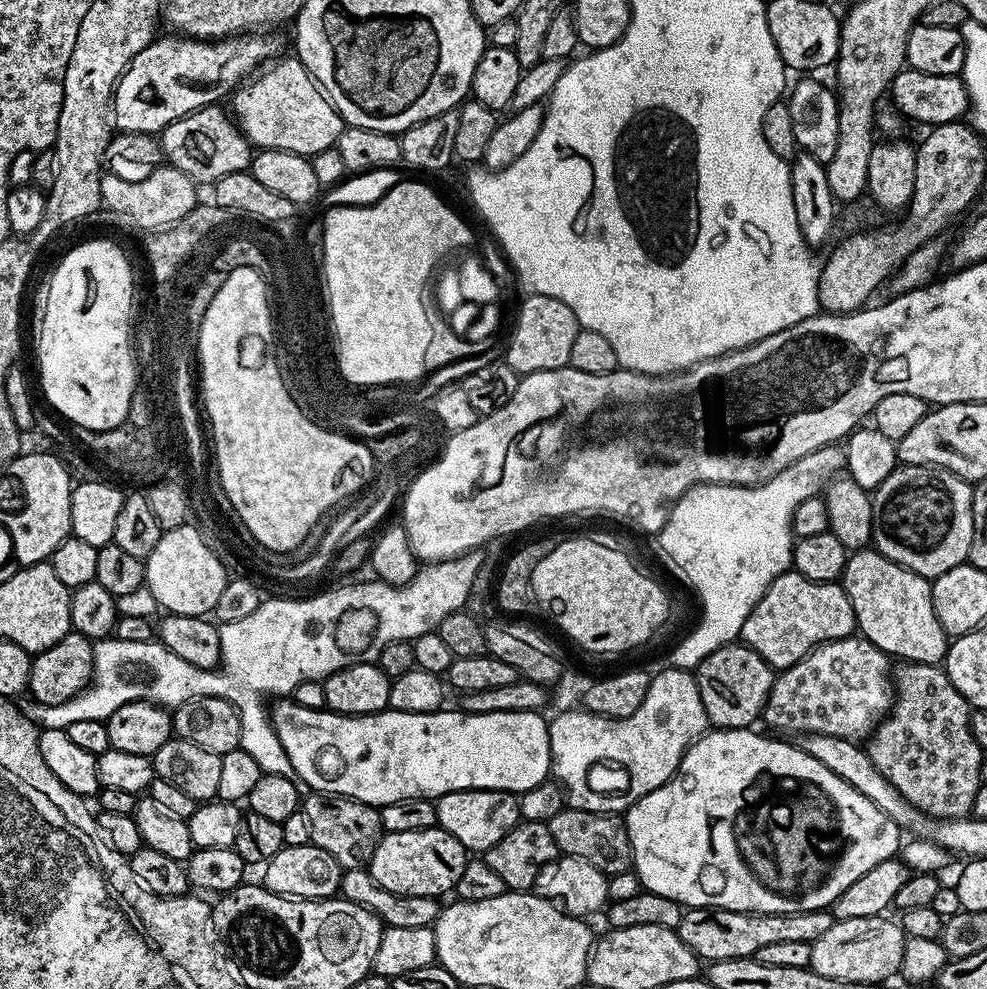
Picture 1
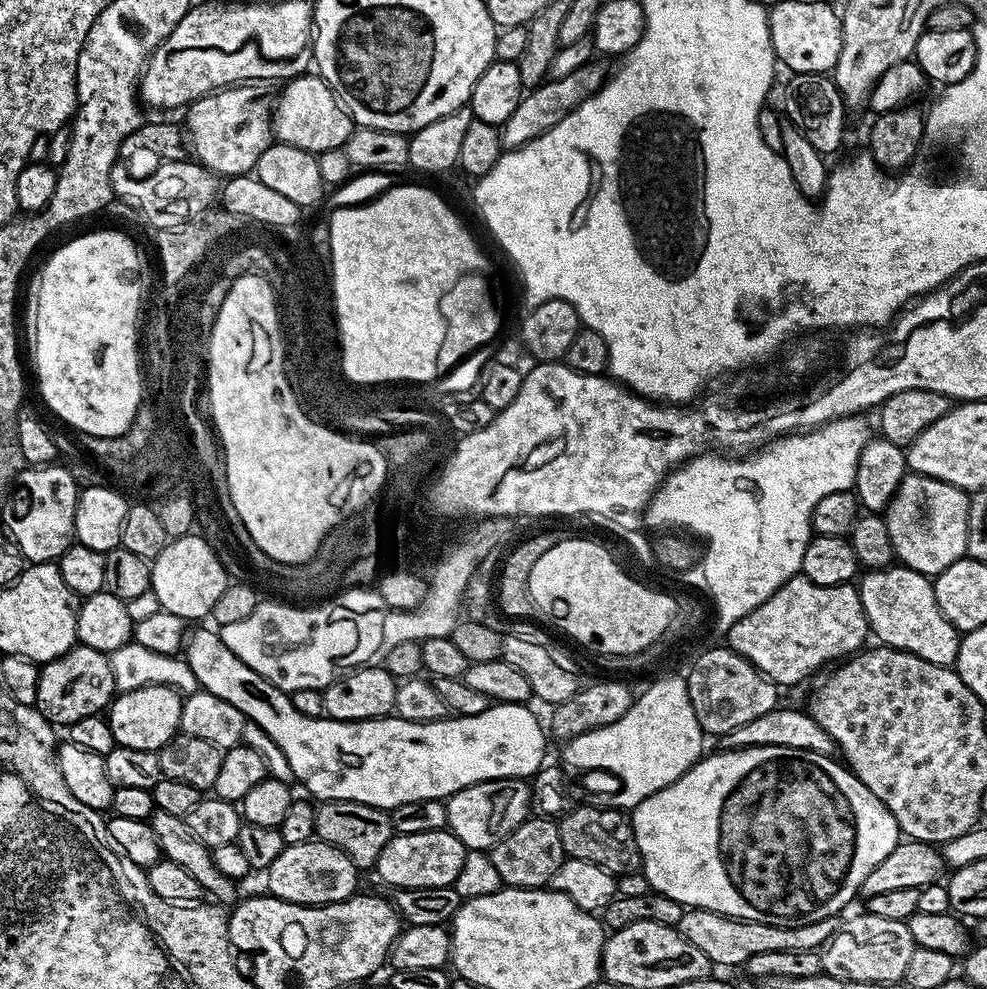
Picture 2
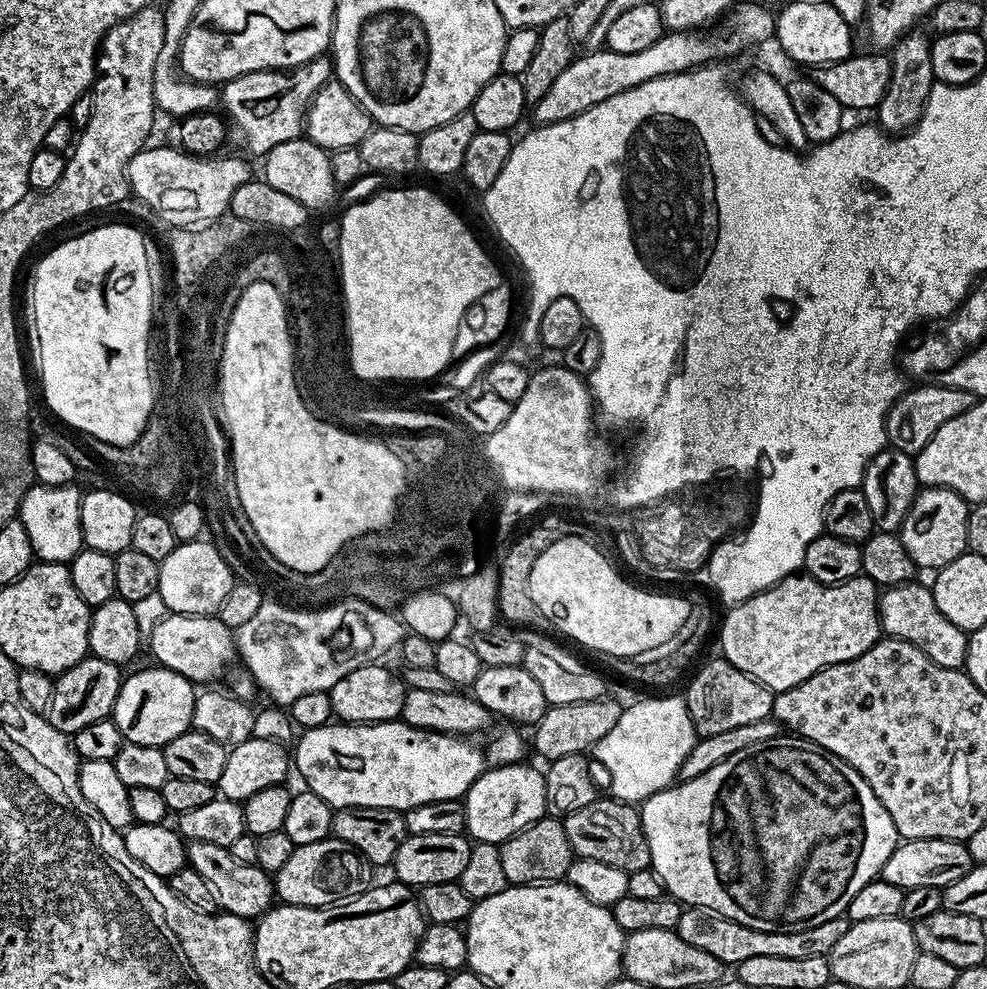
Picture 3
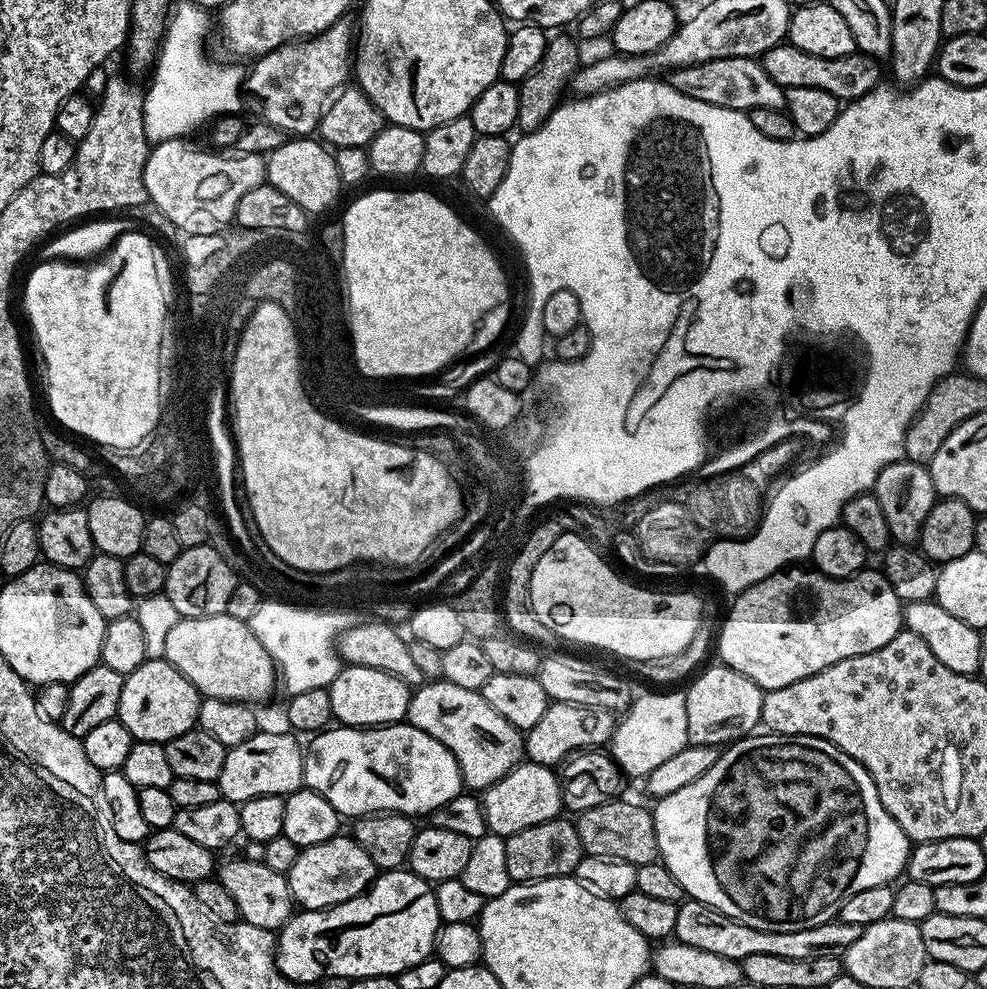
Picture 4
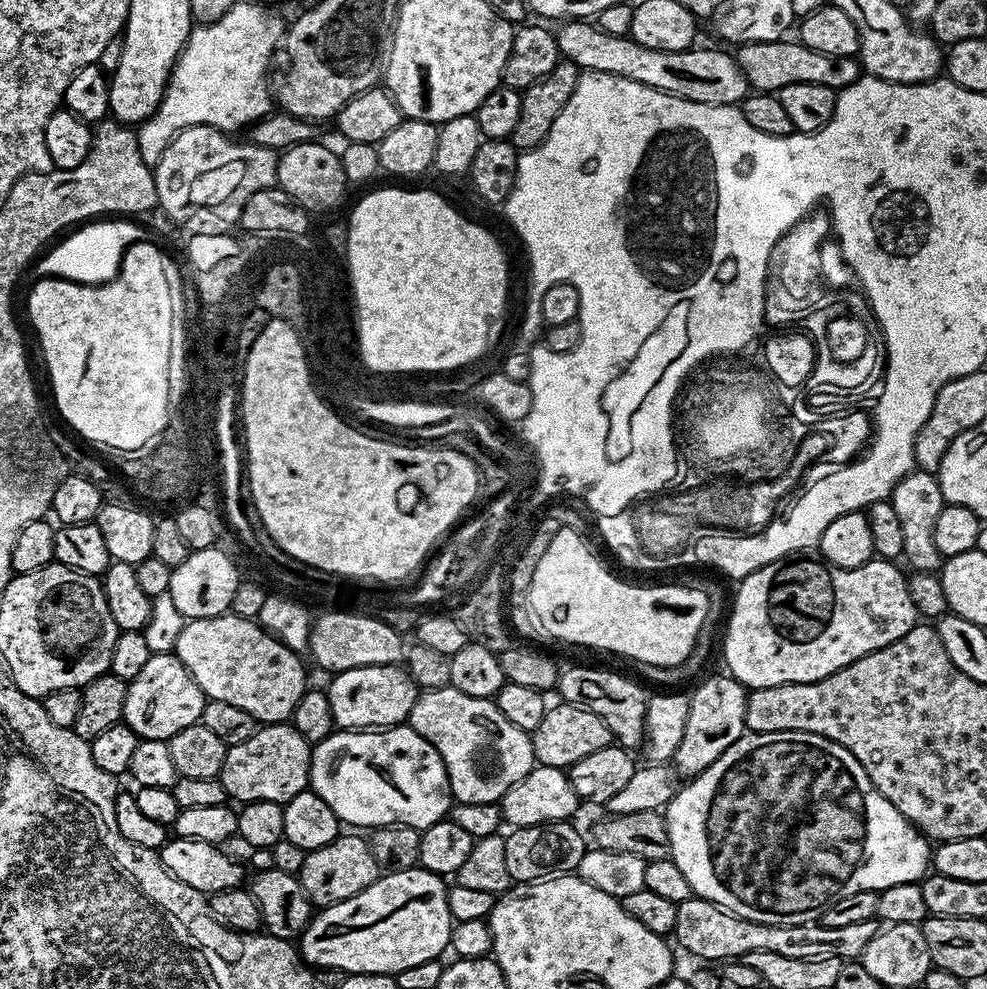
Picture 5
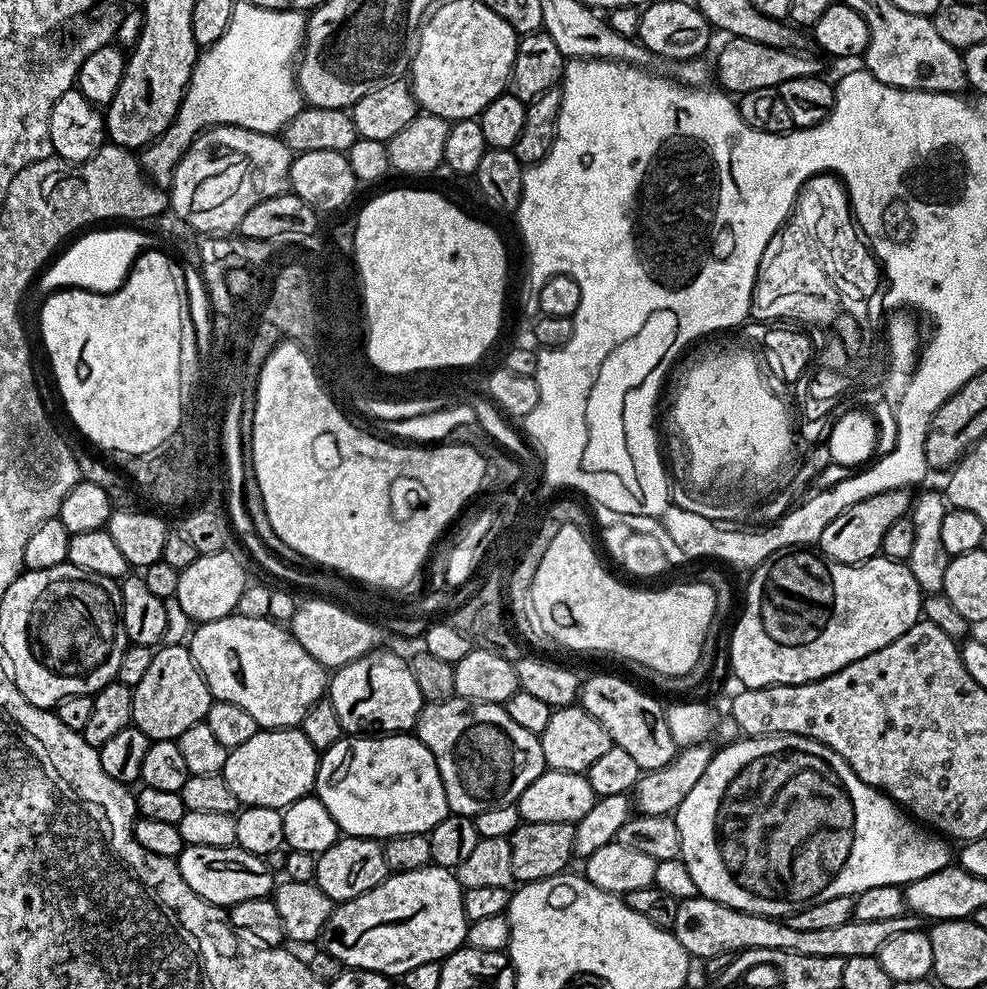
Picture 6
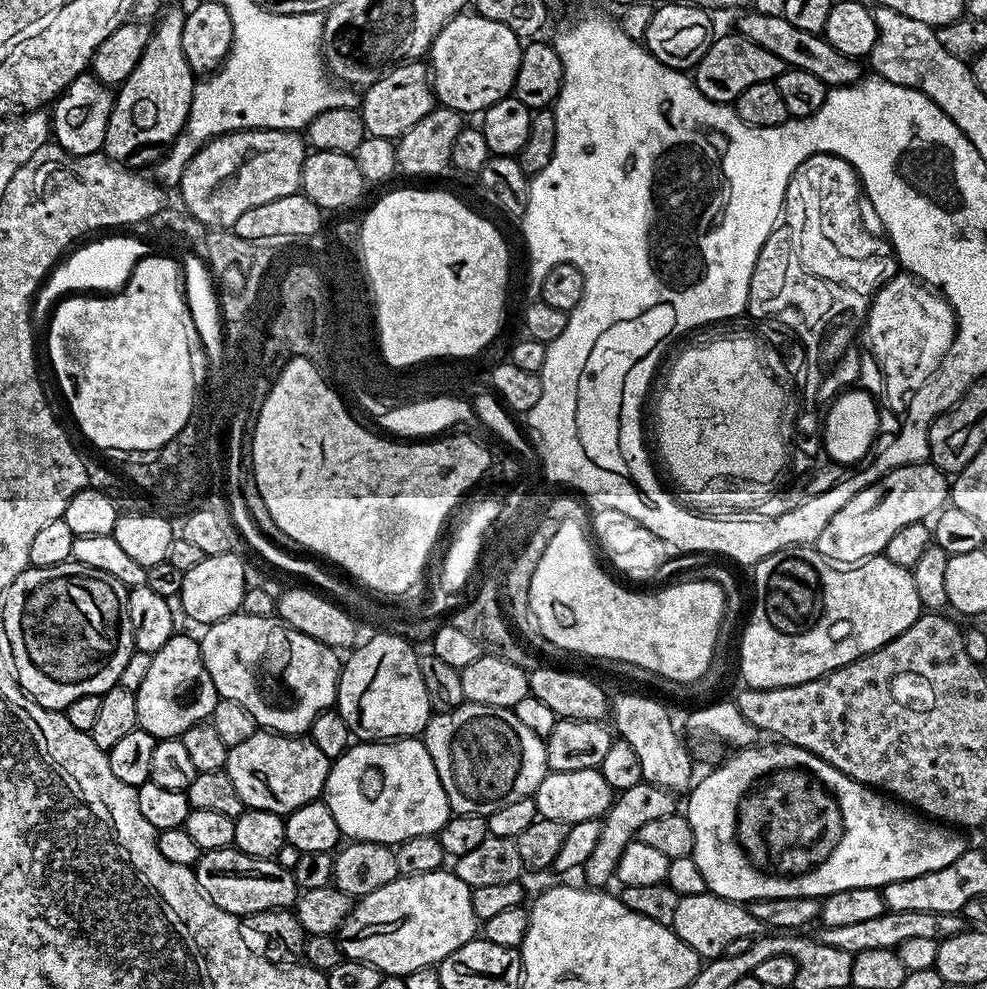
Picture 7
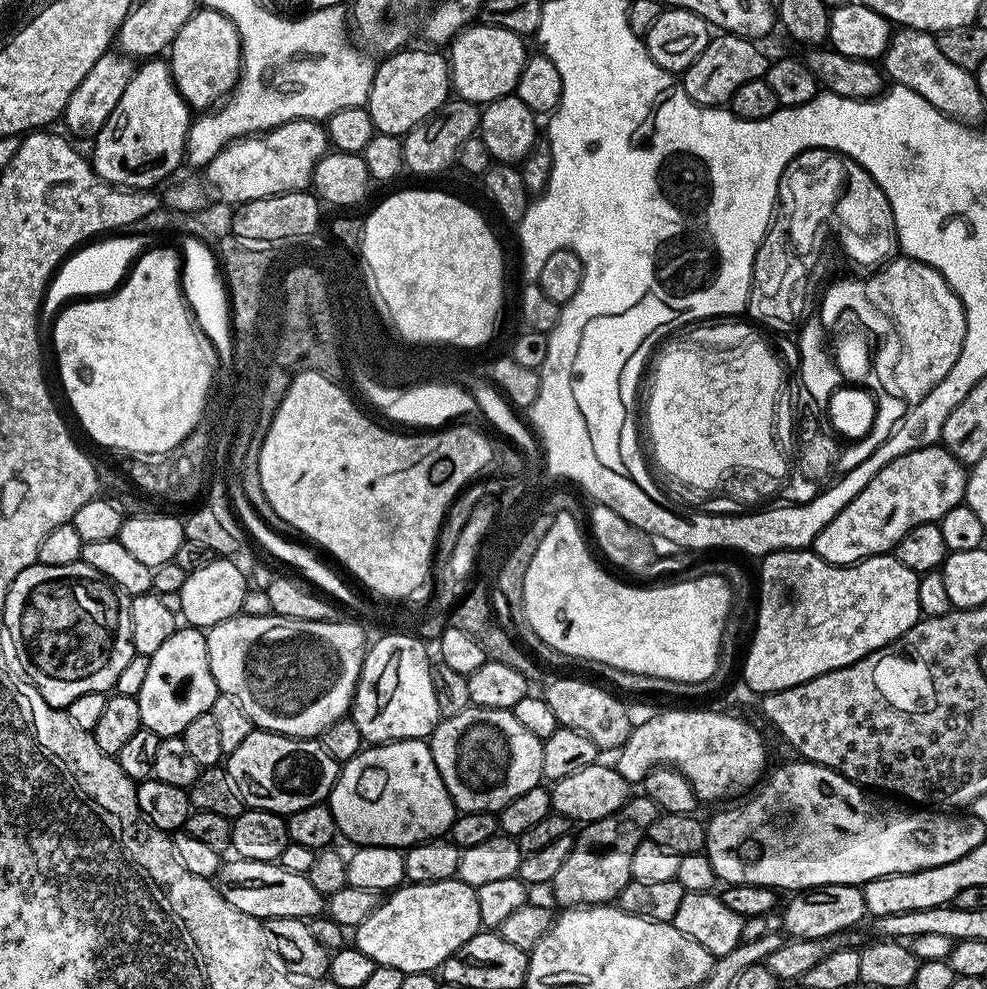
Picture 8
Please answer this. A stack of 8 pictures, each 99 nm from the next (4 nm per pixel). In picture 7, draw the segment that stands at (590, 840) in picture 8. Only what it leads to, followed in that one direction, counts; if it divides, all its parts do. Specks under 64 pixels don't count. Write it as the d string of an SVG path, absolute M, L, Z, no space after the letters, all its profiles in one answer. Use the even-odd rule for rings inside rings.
M639 783L629 788L623 789L613 799L611 808L608 809L600 825L598 834L598 846L594 846L594 854L584 863L582 875L591 887L600 890L608 883L613 883L618 858L622 858L622 850L636 839L638 830L646 826L646 822L654 822L654 818L666 818L666 814L674 814L678 811L676 805L677 797L664 788L659 788L653 784Z

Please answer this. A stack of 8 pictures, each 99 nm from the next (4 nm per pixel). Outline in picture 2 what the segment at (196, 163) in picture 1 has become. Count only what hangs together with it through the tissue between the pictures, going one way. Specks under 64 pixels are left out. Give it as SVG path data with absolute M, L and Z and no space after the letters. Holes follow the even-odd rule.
M245 82L231 88L222 88L208 96L199 96L187 105L188 117L182 120L183 131L186 133L186 144L194 157L195 163L201 164L209 172L220 178L229 176L247 176L255 169L258 158L274 142L272 118L274 115L274 96L267 92L260 82Z

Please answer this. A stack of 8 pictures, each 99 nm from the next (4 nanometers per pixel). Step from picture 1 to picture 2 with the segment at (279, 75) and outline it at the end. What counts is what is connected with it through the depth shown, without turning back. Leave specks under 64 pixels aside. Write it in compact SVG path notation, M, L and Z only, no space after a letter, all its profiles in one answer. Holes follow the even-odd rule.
M297 74L283 85L284 93L274 104L272 126L279 143L293 144L302 150L319 154L343 148L350 138L354 121L336 96L336 91L318 74Z

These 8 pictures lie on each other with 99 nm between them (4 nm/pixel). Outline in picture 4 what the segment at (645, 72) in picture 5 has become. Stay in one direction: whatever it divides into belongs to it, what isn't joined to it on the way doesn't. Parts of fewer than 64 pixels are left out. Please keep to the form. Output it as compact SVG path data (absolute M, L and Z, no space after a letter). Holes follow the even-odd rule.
M747 56L746 58L714 58L714 62L702 62L698 66L686 66L685 68L677 68L671 73L670 83L678 90L682 90L690 98L698 98L702 102L710 102L710 106L722 106L730 110L738 110L742 113L753 112L756 108L765 108L766 110L781 110L784 108L785 89L778 86L778 82L774 82L774 78L770 78L770 74L766 74L763 63L759 59Z

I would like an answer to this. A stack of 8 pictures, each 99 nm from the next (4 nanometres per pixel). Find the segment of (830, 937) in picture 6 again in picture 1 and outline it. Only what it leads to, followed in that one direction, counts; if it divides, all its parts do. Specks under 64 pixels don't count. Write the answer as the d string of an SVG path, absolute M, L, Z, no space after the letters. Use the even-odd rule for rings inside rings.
M688 908L680 920L678 929L682 942L694 950L701 961L726 958L755 957L762 946L774 942L806 942L822 938L834 923L831 911L795 912L794 914L766 914L765 912L735 912L725 908Z

